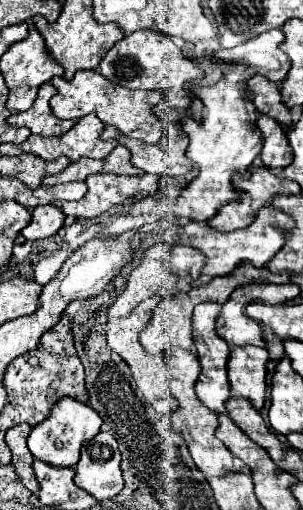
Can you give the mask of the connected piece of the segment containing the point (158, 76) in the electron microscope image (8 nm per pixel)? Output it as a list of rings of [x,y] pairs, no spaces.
[[[137,30],[123,40],[119,40],[105,60],[99,64],[99,72],[125,88],[145,88],[145,90],[163,90],[169,88],[181,88],[191,80],[197,80],[203,76],[203,70],[193,66],[193,62],[179,50],[169,36],[157,30]]]

